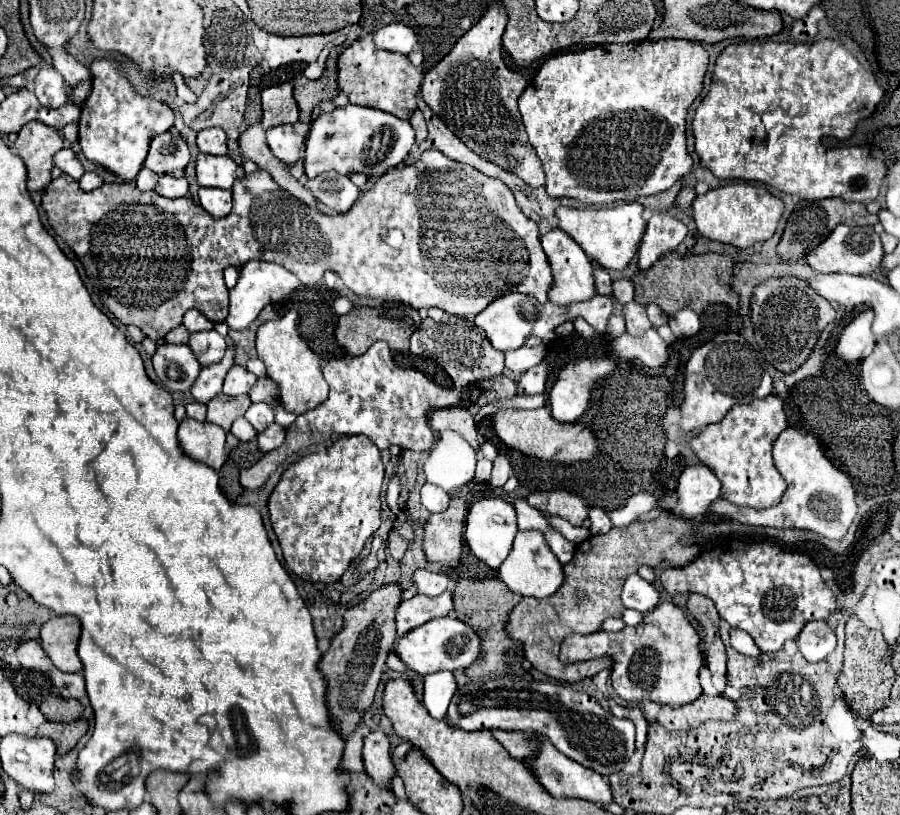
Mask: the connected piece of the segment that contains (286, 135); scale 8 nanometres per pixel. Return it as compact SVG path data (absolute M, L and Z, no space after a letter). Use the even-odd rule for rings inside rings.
M277 126L267 130L267 144L271 152L285 164L293 164L303 156L305 136L297 134L293 126Z

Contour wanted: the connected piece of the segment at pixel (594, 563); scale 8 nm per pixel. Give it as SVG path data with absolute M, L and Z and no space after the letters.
M671 512L661 514L649 522L633 522L625 528L611 528L607 534L591 536L575 548L573 560L563 566L565 582L563 588L545 600L537 598L521 598L521 602L509 612L507 632L513 640L519 640L525 650L525 658L539 672L563 680L563 682L579 682L597 674L603 668L611 668L611 658L595 658L575 664L561 664L559 646L569 634L593 634L599 630L605 618L619 618L625 610L621 602L621 588L625 578L639 570L643 564L661 564L665 552L671 550L673 544L685 534L691 532L691 524L677 518Z

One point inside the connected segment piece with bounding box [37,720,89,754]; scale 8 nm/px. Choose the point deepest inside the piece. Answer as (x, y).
(65, 736)

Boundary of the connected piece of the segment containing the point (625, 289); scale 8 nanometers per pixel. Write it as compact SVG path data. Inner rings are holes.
M631 278L615 280L615 282L613 282L613 296L615 296L615 300L621 302L621 304L631 302L633 296L635 296L635 286L633 286Z

